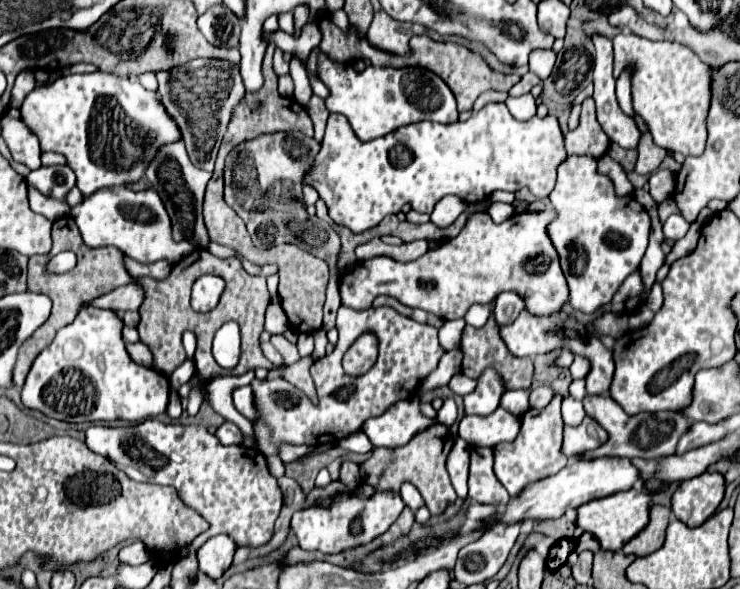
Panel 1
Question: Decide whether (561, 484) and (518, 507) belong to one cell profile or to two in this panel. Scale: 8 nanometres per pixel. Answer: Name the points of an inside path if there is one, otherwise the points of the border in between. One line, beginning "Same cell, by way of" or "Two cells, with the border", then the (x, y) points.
Same cell, by way of (539, 497)

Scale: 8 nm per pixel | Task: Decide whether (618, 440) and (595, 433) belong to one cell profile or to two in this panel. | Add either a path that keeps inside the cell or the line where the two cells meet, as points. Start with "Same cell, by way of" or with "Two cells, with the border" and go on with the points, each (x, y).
Two cells, with the border (580, 458), (587, 452), (596, 451), (597, 448), (600, 448), (609, 441), (609, 433), (605, 428), (588, 415)

